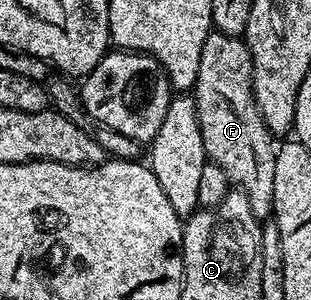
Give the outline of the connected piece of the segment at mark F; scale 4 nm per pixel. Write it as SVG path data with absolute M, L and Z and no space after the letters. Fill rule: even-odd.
M215 30L208 33L206 42L202 42L202 59L198 62L194 95L205 157L211 163L217 164L222 174L226 174L229 185L246 194L246 198L250 200L250 210L254 210L260 221L269 219L273 215L274 162L277 145L272 133L264 125L260 108L256 104L256 96L252 93L252 55L241 37L222 34Z

